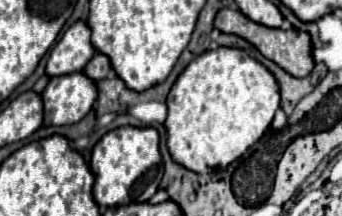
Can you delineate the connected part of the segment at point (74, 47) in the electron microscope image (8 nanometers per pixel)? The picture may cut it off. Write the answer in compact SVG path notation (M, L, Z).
M80 19L54 45L46 63L46 73L50 77L56 77L56 75L82 71L86 63L94 57L94 53L96 49L92 47L90 41L90 27L84 19Z

